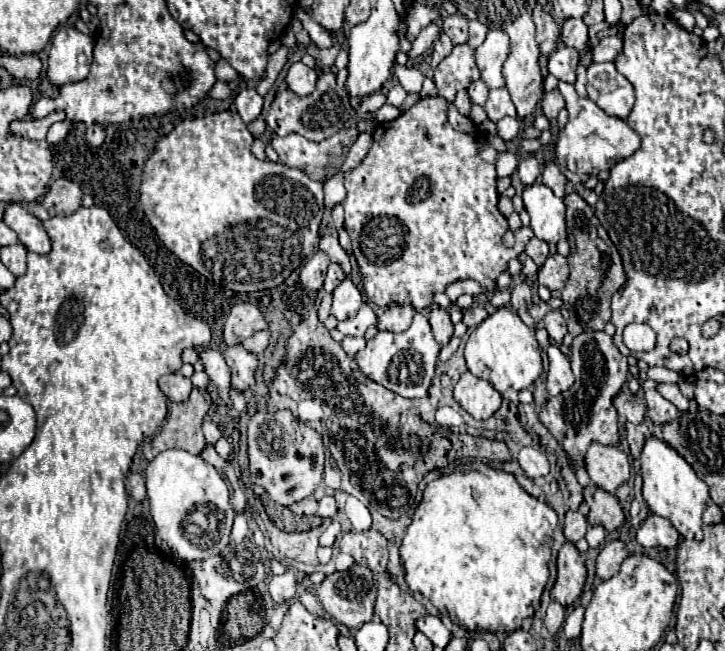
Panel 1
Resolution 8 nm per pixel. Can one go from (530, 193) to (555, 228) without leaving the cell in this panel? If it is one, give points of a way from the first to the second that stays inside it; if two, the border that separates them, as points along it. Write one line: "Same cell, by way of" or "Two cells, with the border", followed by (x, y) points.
Same cell, by way of (544, 210)

